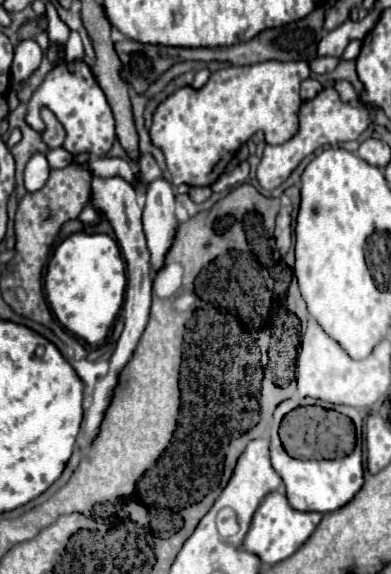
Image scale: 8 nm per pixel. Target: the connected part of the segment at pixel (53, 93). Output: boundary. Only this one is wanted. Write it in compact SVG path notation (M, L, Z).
M63 61L55 65L43 83L37 87L37 91L31 95L27 103L25 123L35 129L37 133L45 131L45 123L41 121L39 109L41 105L47 105L67 131L65 137L65 149L69 153L89 153L89 155L105 155L115 139L115 119L111 115L111 107L105 99L105 93L101 91L99 83L95 81L95 75L91 67L83 61Z

